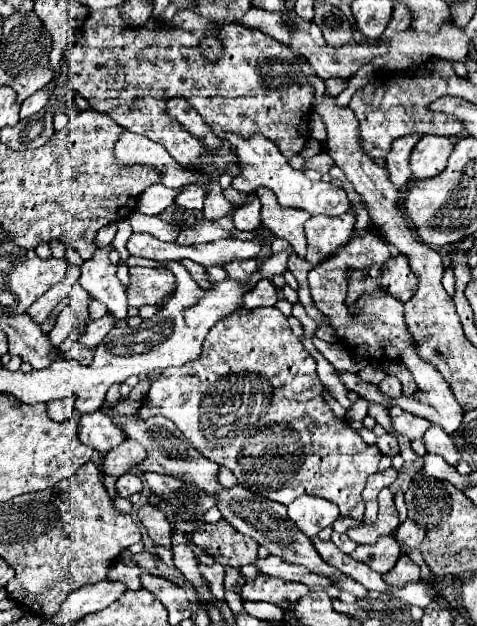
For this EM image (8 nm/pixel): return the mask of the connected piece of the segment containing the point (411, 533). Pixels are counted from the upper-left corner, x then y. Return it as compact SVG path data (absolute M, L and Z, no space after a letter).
M406 519L406 521L400 523L400 527L396 529L394 537L396 537L396 541L404 547L402 553L408 553L408 551L412 551L412 549L420 549L420 543L422 543L422 539L424 539L424 529L422 529L420 525L416 525L414 521L408 521L408 519Z

